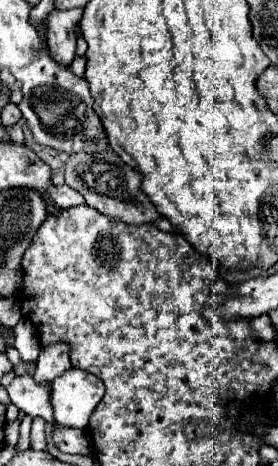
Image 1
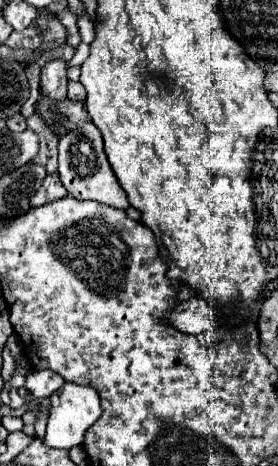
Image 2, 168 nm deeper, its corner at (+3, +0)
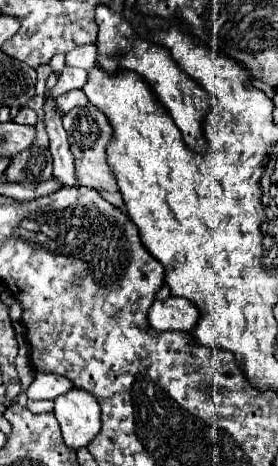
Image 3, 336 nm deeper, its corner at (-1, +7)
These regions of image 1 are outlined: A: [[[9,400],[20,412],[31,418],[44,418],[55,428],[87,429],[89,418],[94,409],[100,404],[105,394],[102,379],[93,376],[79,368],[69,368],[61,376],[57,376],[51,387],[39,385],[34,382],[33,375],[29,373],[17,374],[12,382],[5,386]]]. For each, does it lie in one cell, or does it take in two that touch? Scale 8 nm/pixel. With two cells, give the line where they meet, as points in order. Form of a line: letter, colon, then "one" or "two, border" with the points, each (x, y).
A: two, border (51, 387), (51, 405), (52, 423)

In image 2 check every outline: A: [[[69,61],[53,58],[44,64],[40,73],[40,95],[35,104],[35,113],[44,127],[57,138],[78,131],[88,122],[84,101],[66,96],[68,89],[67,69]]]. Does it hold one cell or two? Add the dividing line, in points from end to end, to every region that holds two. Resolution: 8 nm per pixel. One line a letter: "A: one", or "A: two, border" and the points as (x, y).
A: two, border (40, 91), (43, 91), (54, 100), (62, 98), (65, 94)

